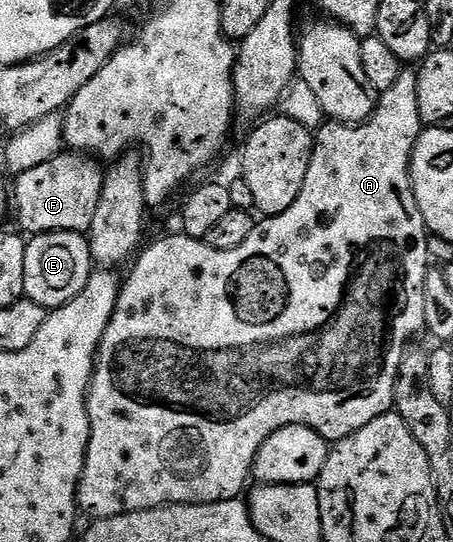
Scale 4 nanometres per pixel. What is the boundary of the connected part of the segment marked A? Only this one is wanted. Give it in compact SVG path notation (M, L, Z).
M405 69L391 89L380 92L371 118L355 124L326 121L317 128L311 165L307 165L307 178L303 181L299 197L295 197L295 205L291 205L291 209L283 209L283 213L254 222L251 234L243 245L239 245L239 249L211 249L211 245L202 240L176 233L166 239L155 240L136 256L137 264L121 283L115 313L103 333L97 349L97 364L93 366L93 379L89 382L89 448L77 486L77 505L84 514L86 511L90 515L90 520L153 511L156 507L178 503L203 505L236 499L242 494L241 490L246 490L245 482L253 475L255 457L271 433L287 425L303 425L315 429L315 433L327 441L336 441L351 437L351 433L363 429L363 425L371 425L375 417L383 417L394 410L399 365L405 352L410 350L412 343L409 342L425 331L423 281L431 270L430 232L423 221L423 213L419 213L409 176L413 150L422 130L417 71Z

